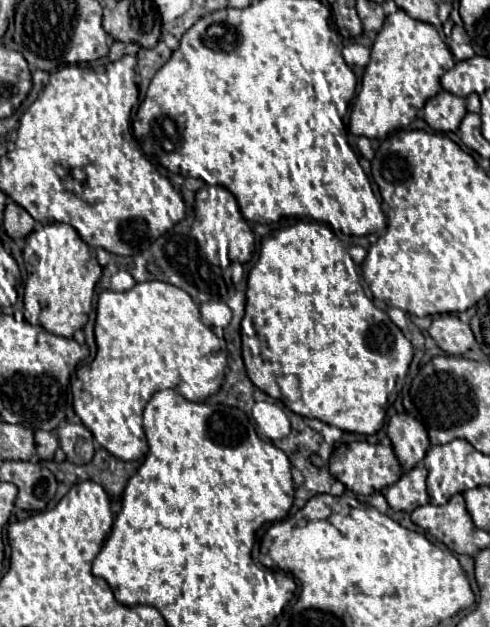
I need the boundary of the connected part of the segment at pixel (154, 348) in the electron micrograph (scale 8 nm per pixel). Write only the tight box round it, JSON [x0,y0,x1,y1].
[73,280,227,460]

